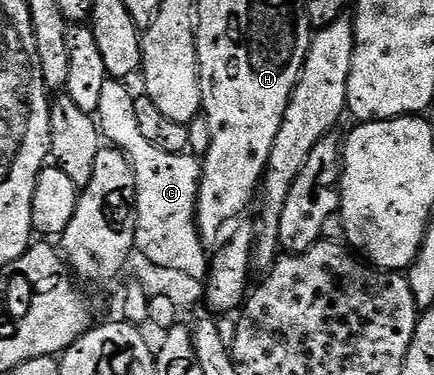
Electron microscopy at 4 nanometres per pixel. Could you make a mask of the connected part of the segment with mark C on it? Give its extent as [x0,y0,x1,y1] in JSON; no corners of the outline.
[95,79,209,283]

